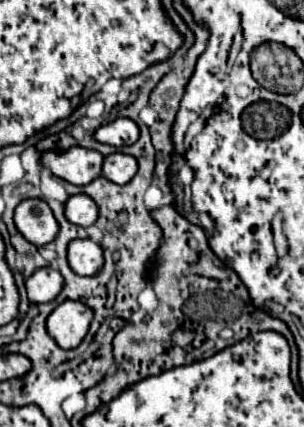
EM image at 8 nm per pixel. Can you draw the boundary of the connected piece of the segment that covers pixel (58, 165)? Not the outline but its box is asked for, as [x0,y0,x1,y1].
[39,147,103,187]

